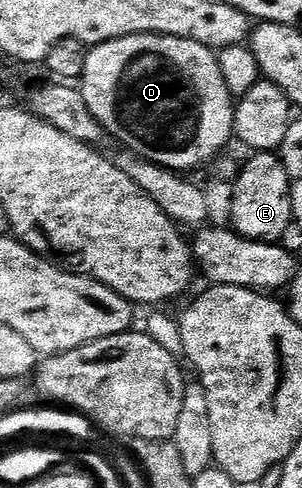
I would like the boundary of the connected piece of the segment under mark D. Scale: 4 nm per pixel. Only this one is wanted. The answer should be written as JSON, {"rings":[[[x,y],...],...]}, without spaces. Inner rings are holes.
{"rings":[[[133,34],[102,42],[90,50],[80,89],[92,116],[96,116],[107,135],[115,134],[126,145],[123,147],[169,170],[190,172],[186,170],[198,170],[210,161],[211,165],[236,134],[236,99],[225,83],[218,55],[204,44],[196,44],[196,40],[163,34]]]}

